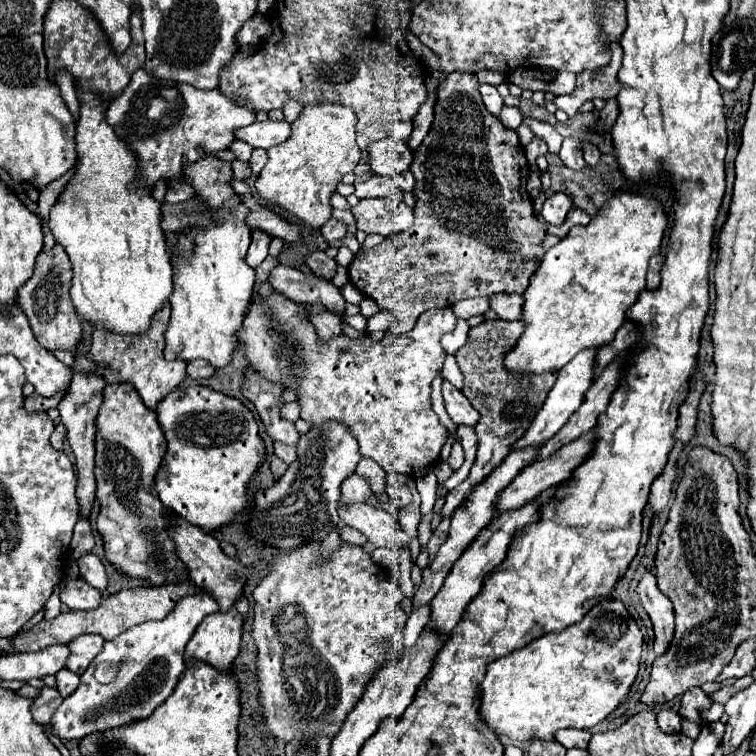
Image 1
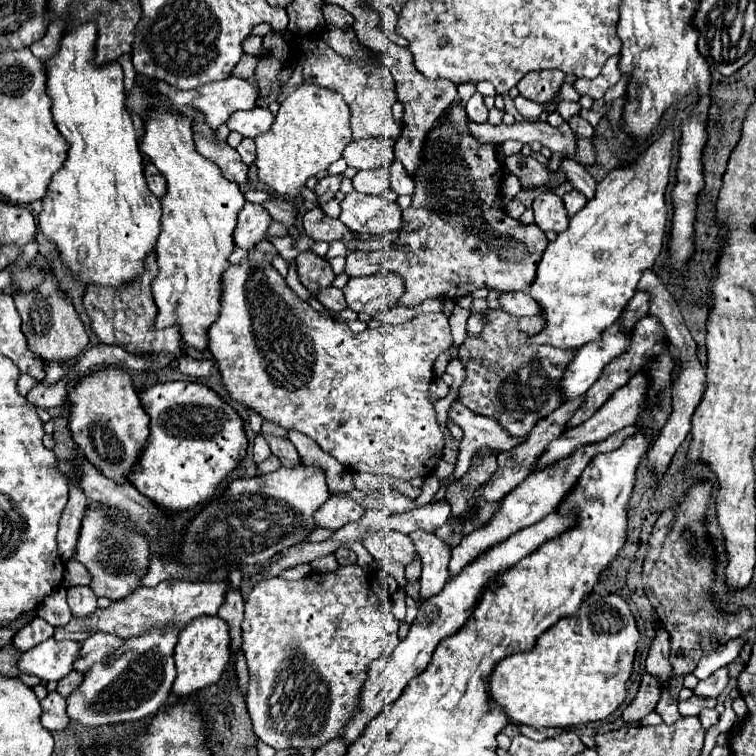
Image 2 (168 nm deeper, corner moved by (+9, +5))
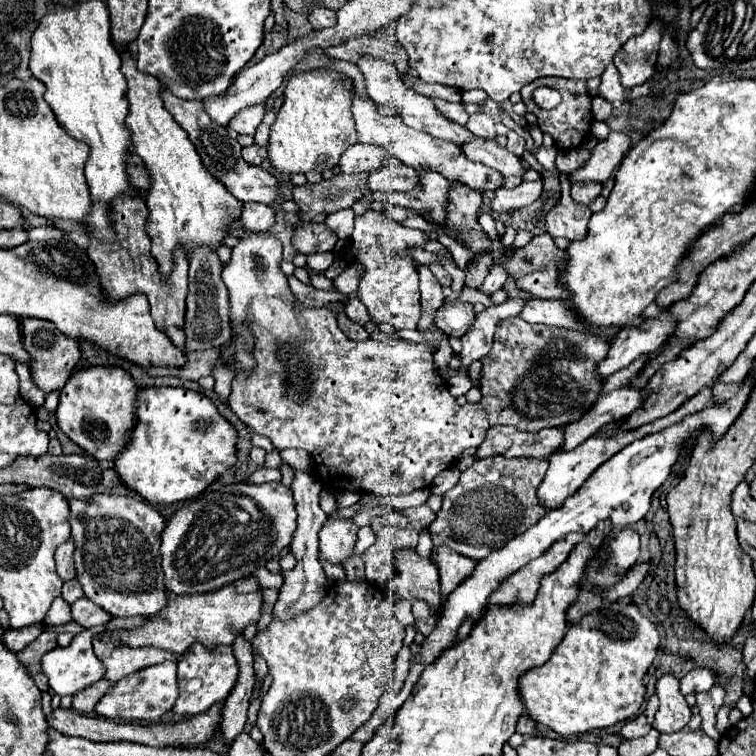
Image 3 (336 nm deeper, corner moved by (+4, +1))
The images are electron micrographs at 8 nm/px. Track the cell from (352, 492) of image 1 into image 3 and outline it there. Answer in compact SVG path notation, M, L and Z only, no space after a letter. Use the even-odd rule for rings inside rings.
M327 519L319 531L319 555L331 563L343 563L353 555L353 545L359 527L353 519Z

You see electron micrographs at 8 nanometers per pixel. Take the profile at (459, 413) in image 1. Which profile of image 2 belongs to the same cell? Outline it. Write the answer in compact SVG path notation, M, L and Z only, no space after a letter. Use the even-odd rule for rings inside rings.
M460 401L452 403L450 417L462 427L464 437L462 437L462 443L460 443L460 455L458 455L456 469L454 469L454 473L450 477L440 481L442 485L458 481L464 475L464 471L470 467L472 457L480 449L488 447L488 449L492 449L496 453L504 453L504 451L510 451L510 449L518 447L526 439L526 437L512 437L498 421L468 411Z

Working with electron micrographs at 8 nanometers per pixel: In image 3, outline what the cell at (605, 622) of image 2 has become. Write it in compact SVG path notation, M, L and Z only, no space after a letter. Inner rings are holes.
M607 603L603 609L595 609L593 613L587 613L581 617L579 623L573 623L569 627L569 631L565 633L563 641L555 647L555 651L551 653L549 661L539 665L539 667L533 667L529 669L527 673L521 675L519 679L519 697L523 701L523 707L525 707L525 715L529 715L529 719L533 719L535 723L541 723L541 725L547 725L549 729L553 729L555 733L559 733L561 737L571 737L571 735L579 735L579 733L587 733L587 731L593 731L593 729L603 729L603 727L609 727L609 725L615 725L617 721L625 721L625 719L631 719L639 713L639 707L643 705L643 699L645 699L645 685L643 685L643 675L647 673L649 665L653 663L655 659L655 653L657 653L657 647L659 647L659 633L655 629L655 625L643 617L639 613L639 609L633 605L633 603Z

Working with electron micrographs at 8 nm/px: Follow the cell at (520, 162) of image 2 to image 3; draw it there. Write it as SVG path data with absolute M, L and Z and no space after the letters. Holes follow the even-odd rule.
M473 139L471 143L463 145L461 149L471 161L485 163L505 177L509 177L509 175L523 177L523 173L525 173L521 159L517 155L509 153L505 147L497 147L495 139L491 139L491 141L489 139Z

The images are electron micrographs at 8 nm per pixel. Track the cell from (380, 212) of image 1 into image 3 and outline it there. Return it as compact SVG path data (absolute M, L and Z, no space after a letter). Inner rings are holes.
M369 209L355 217L355 231L351 235L345 259L353 259L365 267L357 299L365 303L373 323L389 323L395 329L415 329L421 315L419 303L419 277L417 267L411 265L409 247L423 247L425 233L395 223L385 211Z

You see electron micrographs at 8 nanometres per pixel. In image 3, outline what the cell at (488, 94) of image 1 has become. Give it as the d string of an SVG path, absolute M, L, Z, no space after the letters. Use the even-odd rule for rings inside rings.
M473 113L467 121L467 129L473 131L481 139L495 139L497 137L493 125L495 125L495 121L487 113Z

